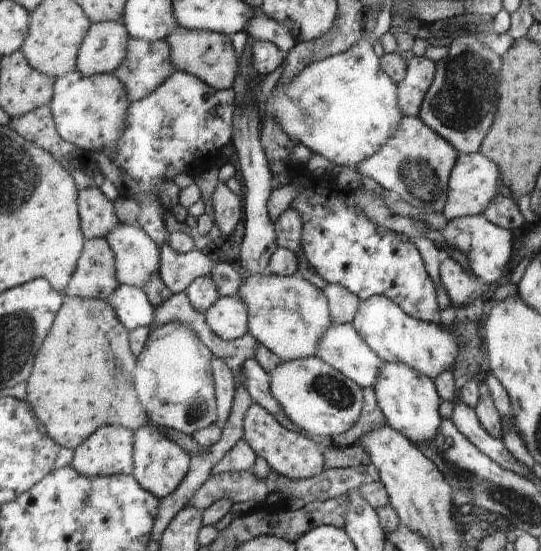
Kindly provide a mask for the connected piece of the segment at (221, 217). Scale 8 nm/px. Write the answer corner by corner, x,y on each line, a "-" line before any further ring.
218,182
212,196
215,209
214,223
219,227
219,234
230,235
242,217
242,201
240,195
234,195
226,184

